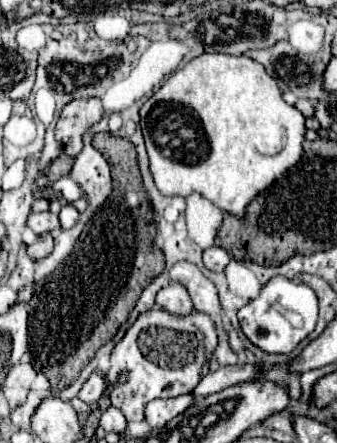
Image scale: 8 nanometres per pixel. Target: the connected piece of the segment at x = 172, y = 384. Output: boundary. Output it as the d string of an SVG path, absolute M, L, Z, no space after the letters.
M152 307L138 315L138 319L132 323L132 327L126 331L126 335L116 343L112 355L110 355L110 371L106 373L106 379L110 383L110 401L114 407L118 407L126 421L144 421L144 409L150 401L160 397L178 397L184 393L192 393L194 387L200 383L200 379L208 371L210 357L214 355L214 349L218 345L218 335L214 329L214 321L206 317L206 313L192 311L186 317L170 317L166 309Z

